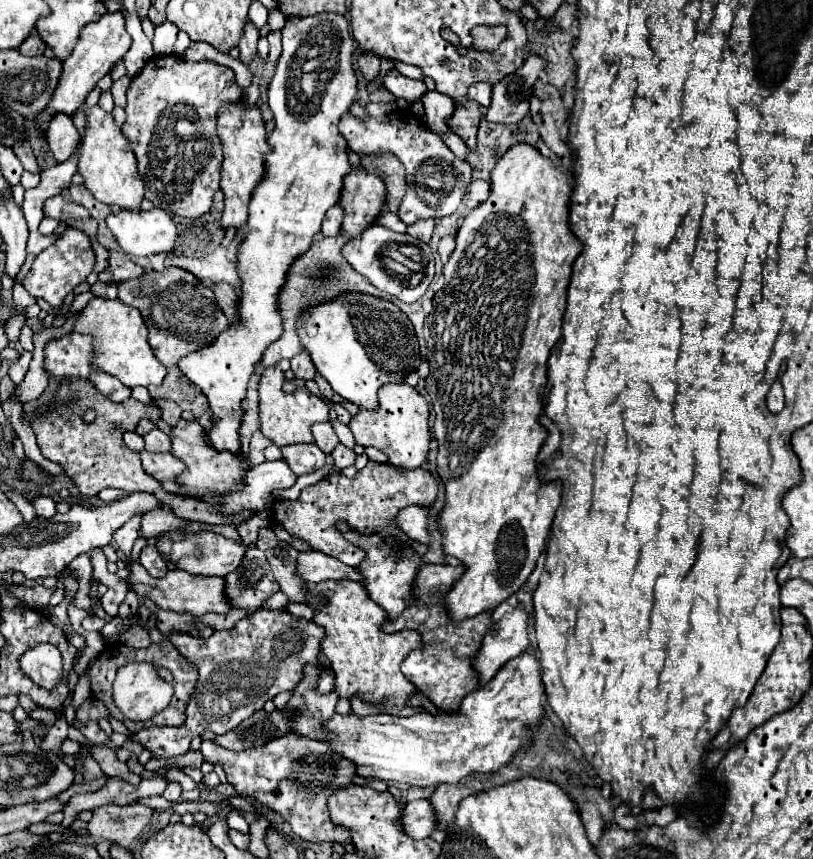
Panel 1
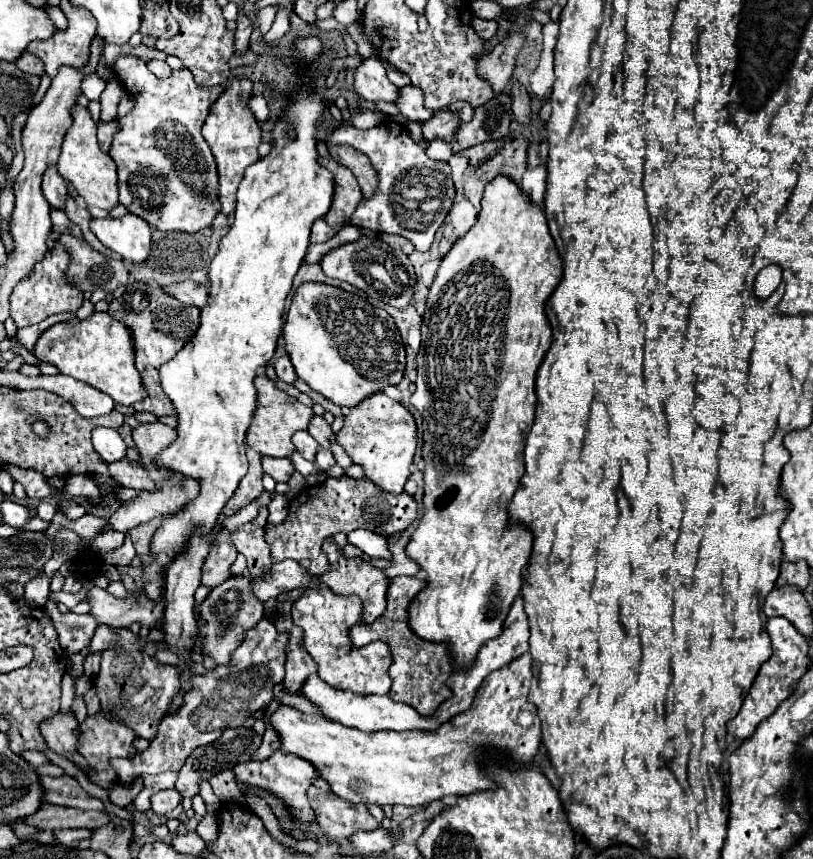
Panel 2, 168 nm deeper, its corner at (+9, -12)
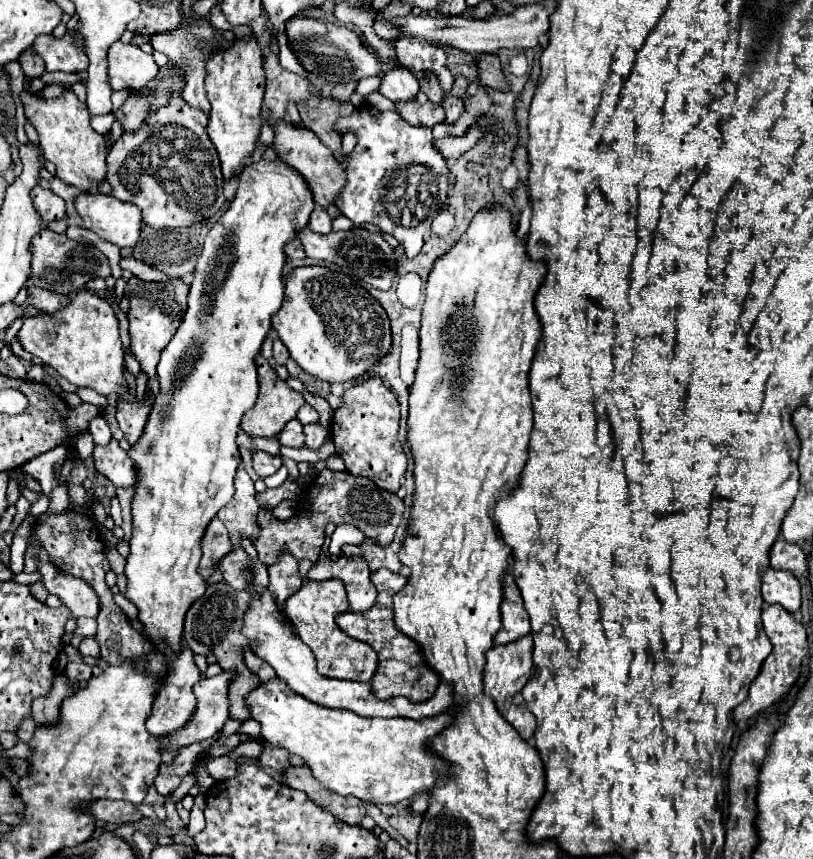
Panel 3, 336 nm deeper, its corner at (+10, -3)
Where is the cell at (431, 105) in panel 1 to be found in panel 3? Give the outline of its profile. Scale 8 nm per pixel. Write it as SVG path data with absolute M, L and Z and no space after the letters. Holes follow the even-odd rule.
M402 66L388 70L382 78L380 94L390 98L392 102L412 102L412 100L416 100L418 92L420 92L418 78Z

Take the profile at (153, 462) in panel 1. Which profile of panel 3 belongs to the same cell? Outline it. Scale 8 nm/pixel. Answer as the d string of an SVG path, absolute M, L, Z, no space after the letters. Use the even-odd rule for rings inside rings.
M118 440L108 446L94 446L94 466L118 488L132 488L138 480L136 468L132 468L132 460L118 446Z

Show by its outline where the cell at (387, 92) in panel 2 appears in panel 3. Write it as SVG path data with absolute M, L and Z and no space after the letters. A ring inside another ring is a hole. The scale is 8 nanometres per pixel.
M292 16L286 22L286 36L300 64L312 76L322 78L330 84L342 84L342 82L354 82L354 80L358 82L362 78L382 74L380 60L370 52L364 40L356 32L348 30L346 26L336 26L334 22L320 22L318 18Z

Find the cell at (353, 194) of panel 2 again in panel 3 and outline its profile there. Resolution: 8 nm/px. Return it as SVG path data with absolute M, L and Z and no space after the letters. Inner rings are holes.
M278 122L276 136L274 136L274 150L278 152L280 160L284 160L292 168L296 168L306 178L306 182L314 194L314 200L320 208L328 208L330 204L336 202L336 196L340 196L340 192L344 190L344 184L346 184L346 170L334 158L332 150L328 146L324 146L310 130L294 128L286 122Z

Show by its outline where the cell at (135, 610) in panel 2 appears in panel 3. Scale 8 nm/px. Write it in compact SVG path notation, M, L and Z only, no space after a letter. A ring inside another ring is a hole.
M38 562L38 572L44 576L44 586L50 594L60 596L60 600L70 608L70 612L78 616L96 618L100 612L100 600L90 584L84 584L84 580L76 576L68 576L60 572L52 564Z

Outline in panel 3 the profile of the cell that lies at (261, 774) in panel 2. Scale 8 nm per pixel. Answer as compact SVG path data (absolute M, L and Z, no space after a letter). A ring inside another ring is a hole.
M270 744L264 746L258 760L260 760L262 766L268 766L276 772L286 772L286 768L290 766L290 754L284 748L276 748L276 746L270 746Z

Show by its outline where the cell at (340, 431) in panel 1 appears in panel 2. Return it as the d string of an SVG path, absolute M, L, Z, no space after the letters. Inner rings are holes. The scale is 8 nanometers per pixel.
M313 415L311 417L311 421L309 421L309 427L307 427L307 431L309 431L309 435L311 437L315 437L317 439L317 443L321 445L321 447L325 447L325 449L329 449L331 447L331 427L325 423L325 419L323 417L317 417L317 415Z

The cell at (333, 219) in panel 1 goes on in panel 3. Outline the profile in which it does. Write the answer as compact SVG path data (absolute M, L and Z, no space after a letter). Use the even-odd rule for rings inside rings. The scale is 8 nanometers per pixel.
M316 208L316 210L312 212L312 216L310 216L308 228L312 228L312 230L318 232L318 234L328 234L328 232L332 232L332 218L326 214L326 210Z

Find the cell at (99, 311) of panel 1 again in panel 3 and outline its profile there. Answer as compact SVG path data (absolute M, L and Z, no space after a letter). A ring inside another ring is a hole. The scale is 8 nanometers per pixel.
M80 290L64 310L56 314L26 318L24 326L18 332L18 338L26 352L38 356L62 378L80 388L88 386L102 396L128 392L118 318L114 314L114 308L96 292Z

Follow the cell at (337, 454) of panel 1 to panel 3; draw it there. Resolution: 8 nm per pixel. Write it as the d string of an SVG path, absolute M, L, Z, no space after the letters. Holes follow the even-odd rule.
M308 424L308 426L304 426L304 434L306 434L306 446L312 450L318 450L328 436L328 428L324 428L320 424Z

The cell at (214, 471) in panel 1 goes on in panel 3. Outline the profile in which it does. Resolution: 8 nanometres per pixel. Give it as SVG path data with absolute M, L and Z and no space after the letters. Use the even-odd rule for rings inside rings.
M134 400L134 402L118 402L116 418L118 418L120 430L124 432L124 438L130 444L136 444L140 434L144 434L144 424L148 422L150 408L152 408L150 400L144 400L144 402L138 402L138 400Z

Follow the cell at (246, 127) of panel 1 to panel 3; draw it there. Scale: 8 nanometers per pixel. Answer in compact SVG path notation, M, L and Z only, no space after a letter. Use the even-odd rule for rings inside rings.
M256 38L236 40L230 48L216 52L206 64L206 90L212 104L206 132L218 150L224 180L234 178L250 160L262 126L262 96L264 96L264 70L262 50Z

